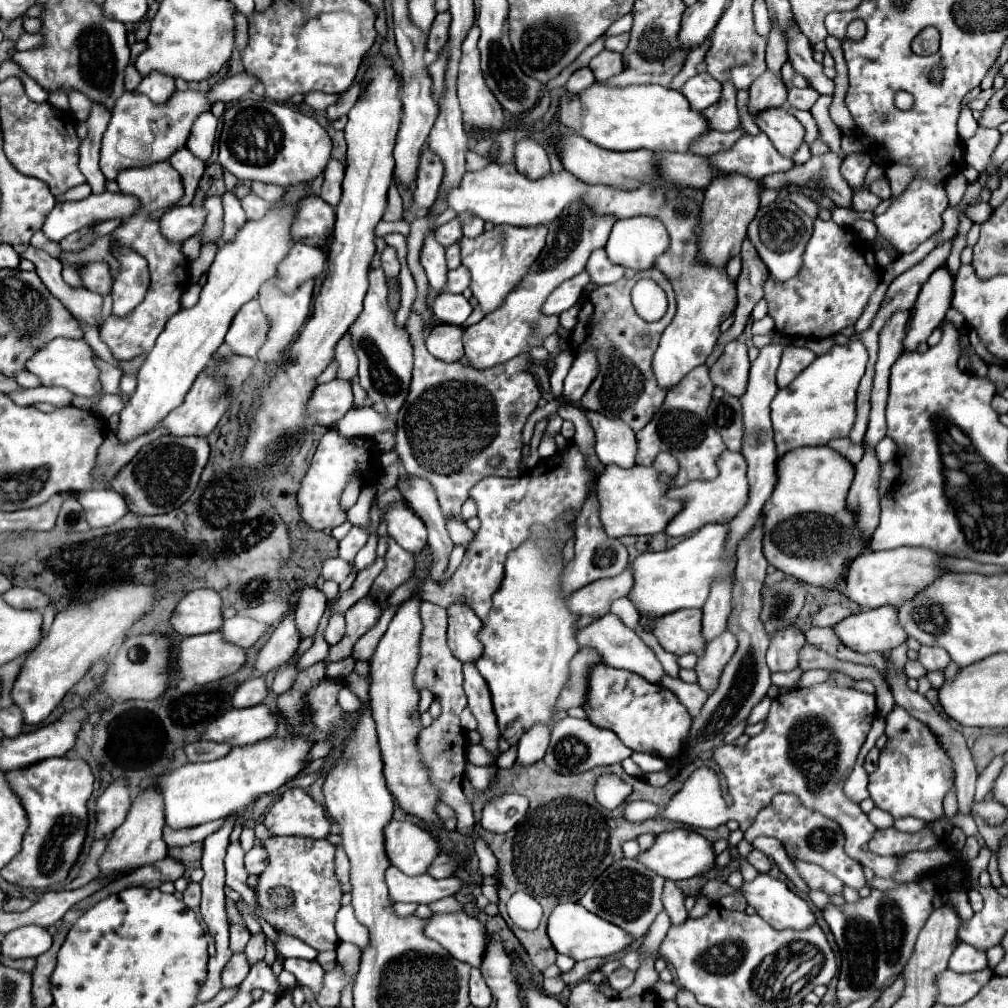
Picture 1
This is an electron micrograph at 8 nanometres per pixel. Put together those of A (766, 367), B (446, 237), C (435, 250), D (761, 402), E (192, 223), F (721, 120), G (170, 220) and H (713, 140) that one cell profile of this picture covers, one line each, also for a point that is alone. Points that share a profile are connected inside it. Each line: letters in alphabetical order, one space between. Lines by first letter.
A D
B
C
E G
F
H

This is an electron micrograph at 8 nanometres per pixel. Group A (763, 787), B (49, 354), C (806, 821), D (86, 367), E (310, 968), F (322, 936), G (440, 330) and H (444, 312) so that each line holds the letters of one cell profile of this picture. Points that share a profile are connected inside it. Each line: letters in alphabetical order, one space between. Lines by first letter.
A
B D
C
E
F
G
H

